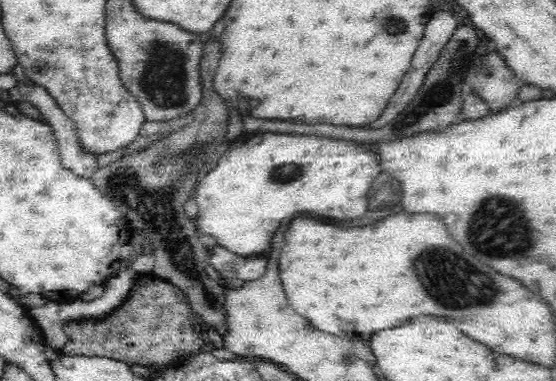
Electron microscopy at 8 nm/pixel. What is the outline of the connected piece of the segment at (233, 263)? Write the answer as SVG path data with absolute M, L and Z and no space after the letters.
M213 247L211 251L212 253L208 254L208 262L213 264L223 278L237 278L244 282L253 281L263 275L265 265L267 265L265 259L259 259L259 257L243 259L223 247Z

